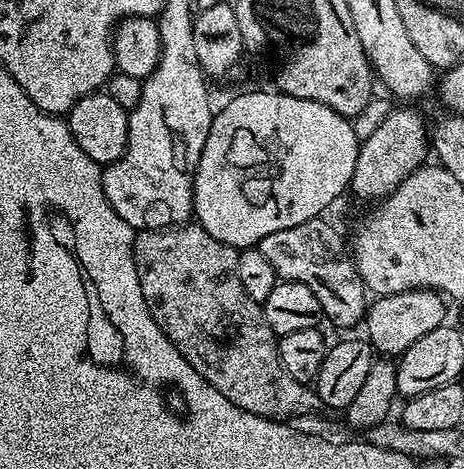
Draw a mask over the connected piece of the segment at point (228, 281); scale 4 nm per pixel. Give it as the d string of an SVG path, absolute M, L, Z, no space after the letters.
M197 223L176 225L169 229L143 229L134 234L134 262L136 275L140 279L140 291L144 291L144 303L148 303L148 311L152 319L172 339L172 343L196 367L196 371L224 399L228 399L236 407L244 411L252 411L252 415L260 415L264 419L297 422L297 417L306 417L317 409L323 408L322 400L310 385L300 383L284 371L278 354L278 337L268 327L262 314L259 302L253 301L240 287L240 275L236 275L236 263L239 250L228 243L220 243L220 239L212 239L208 231L204 231Z

